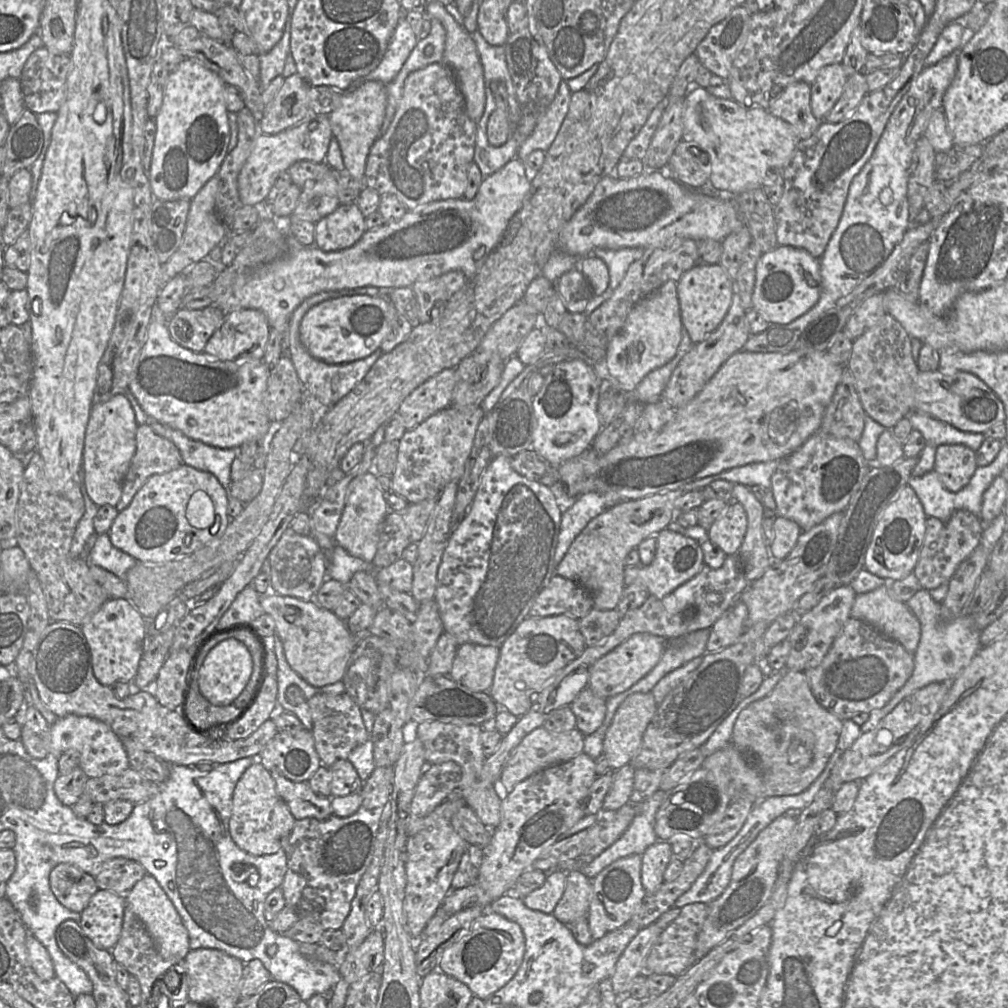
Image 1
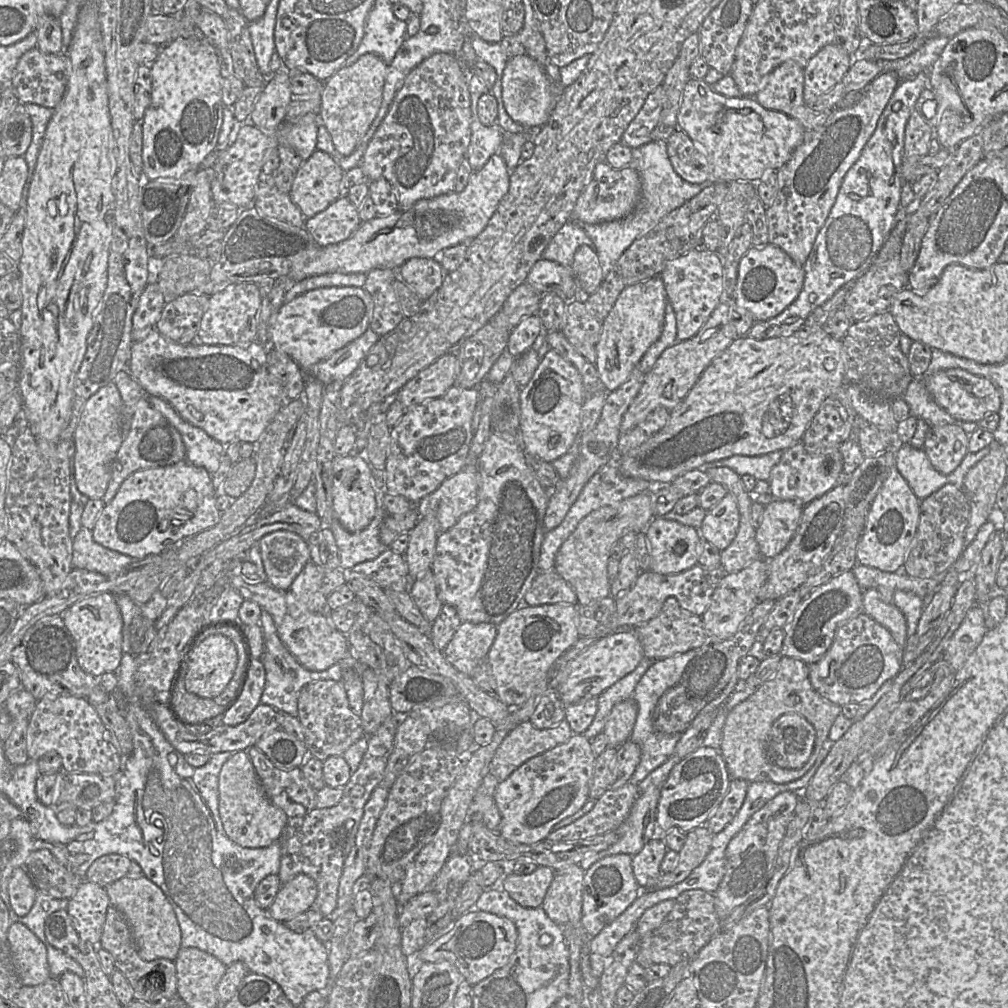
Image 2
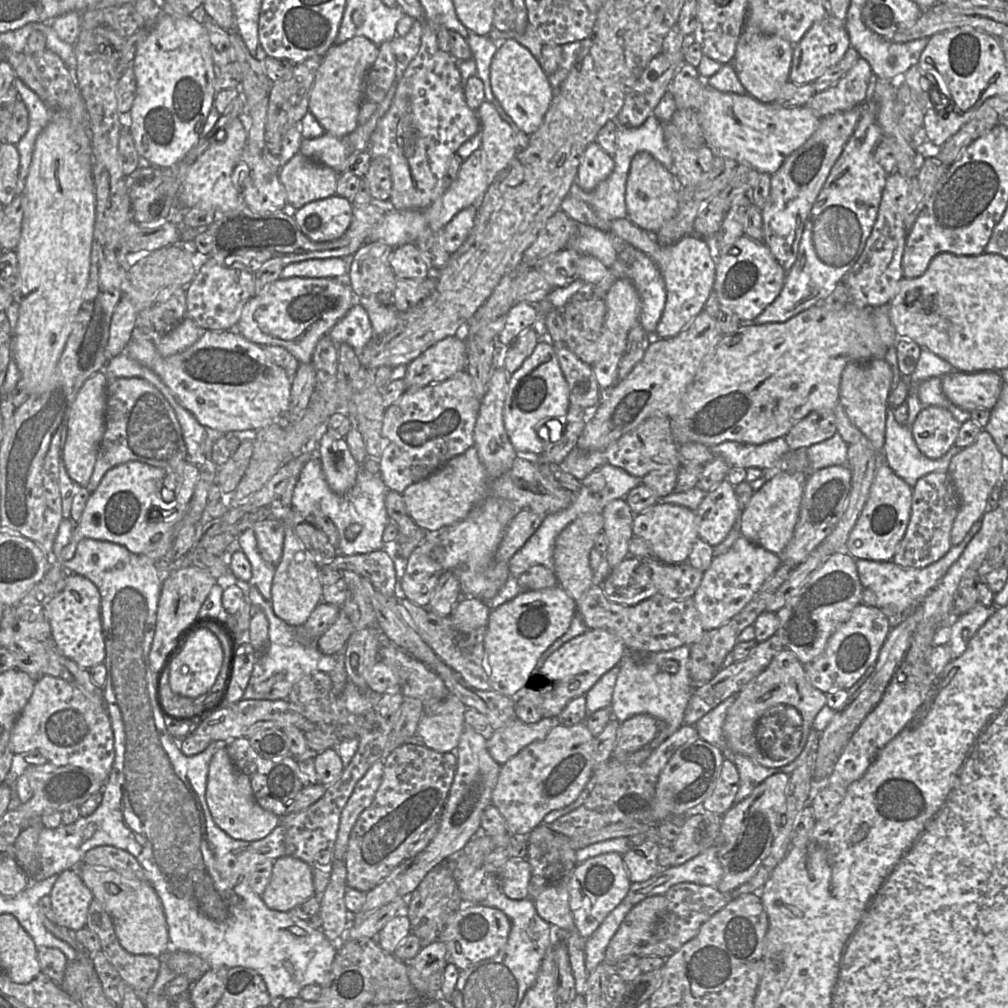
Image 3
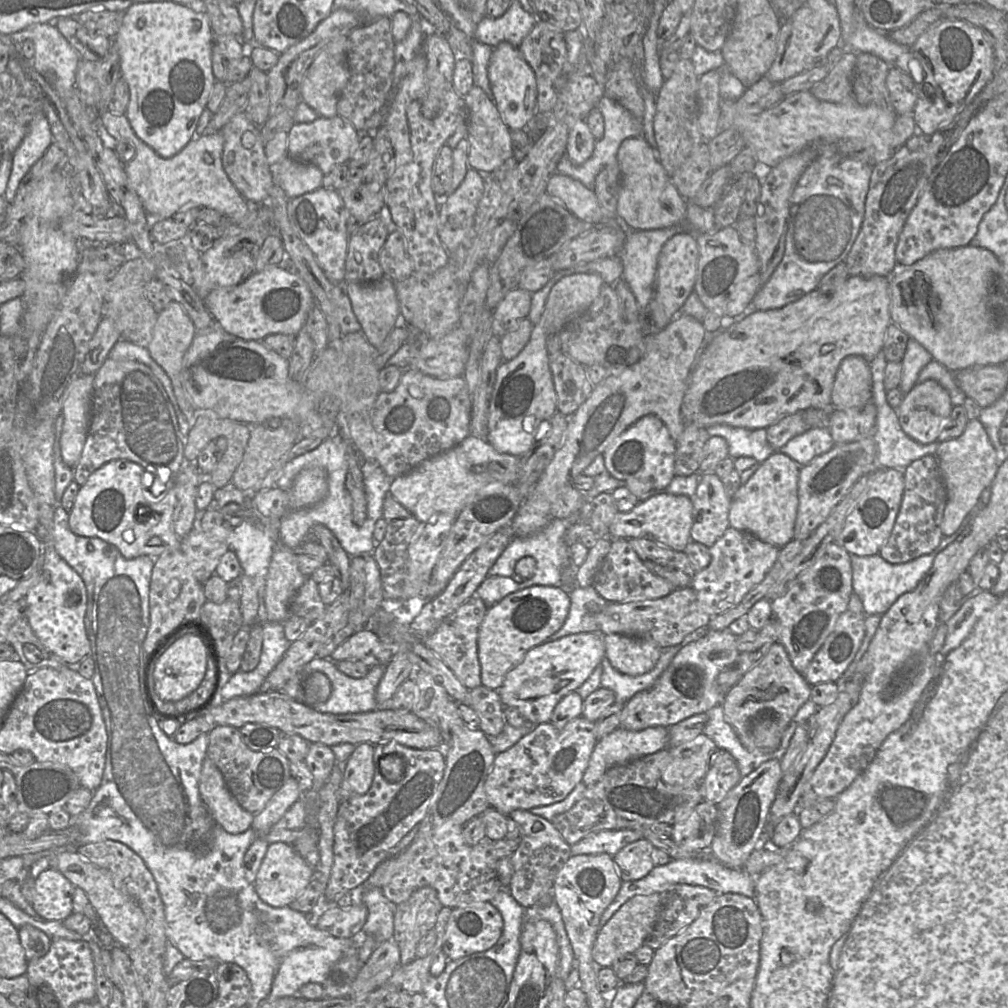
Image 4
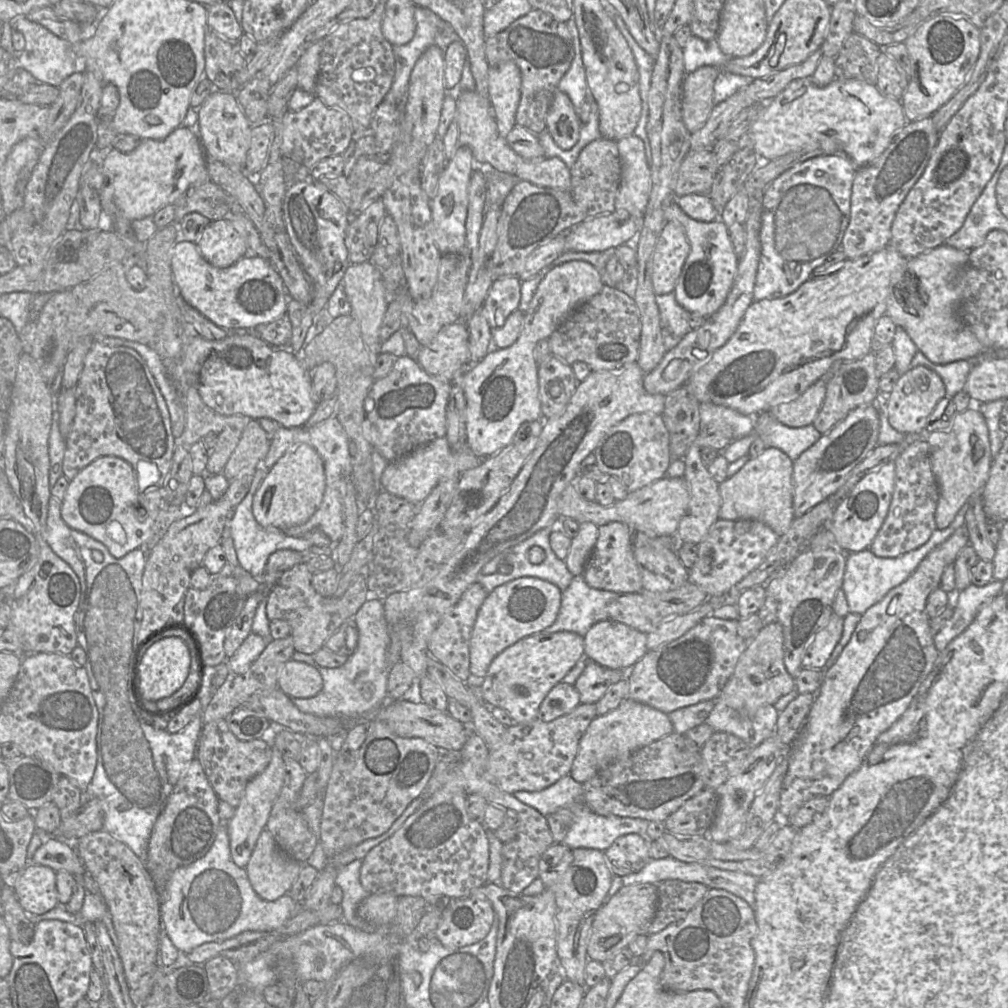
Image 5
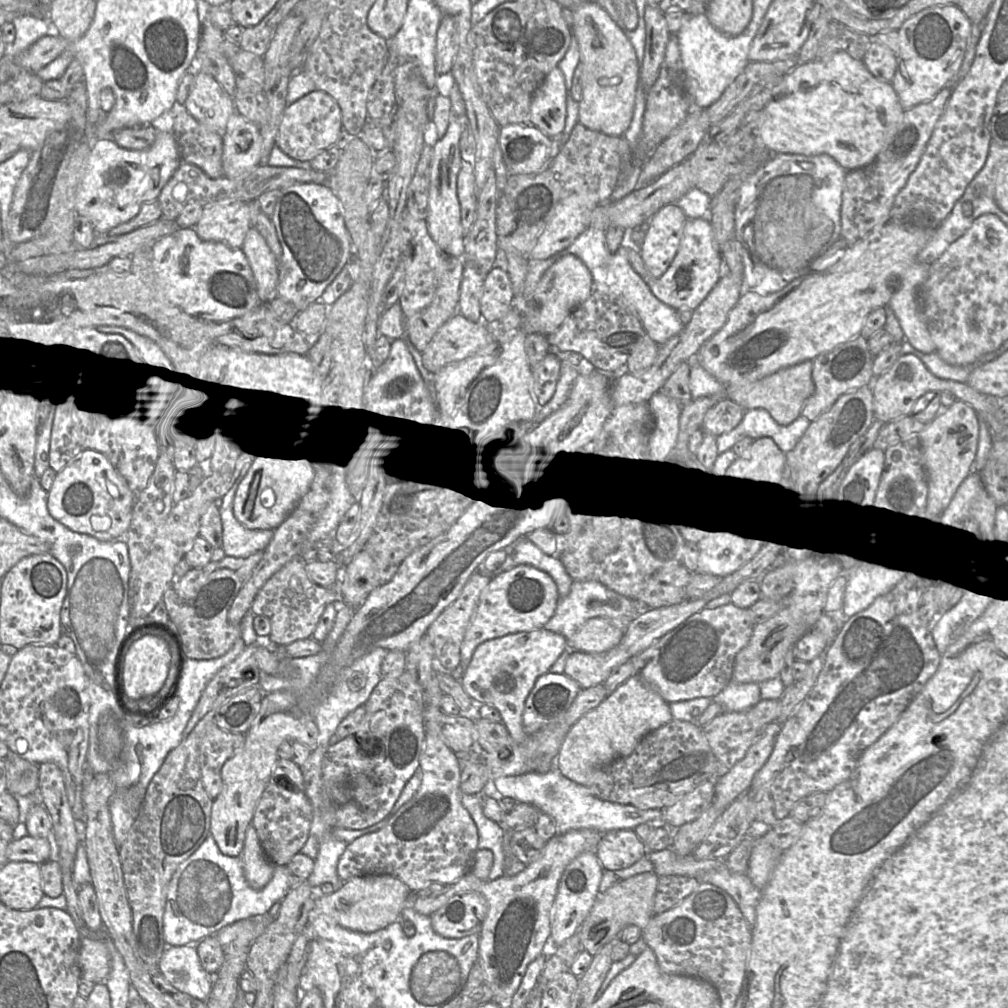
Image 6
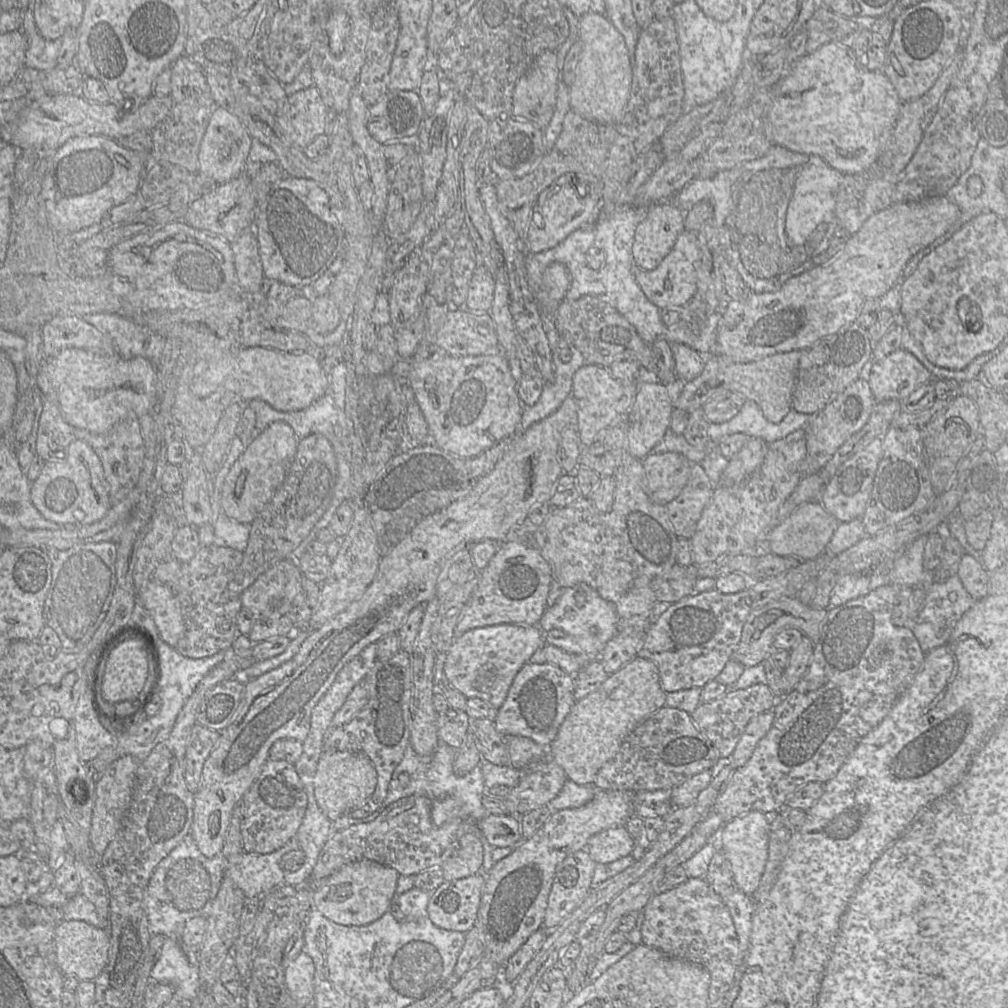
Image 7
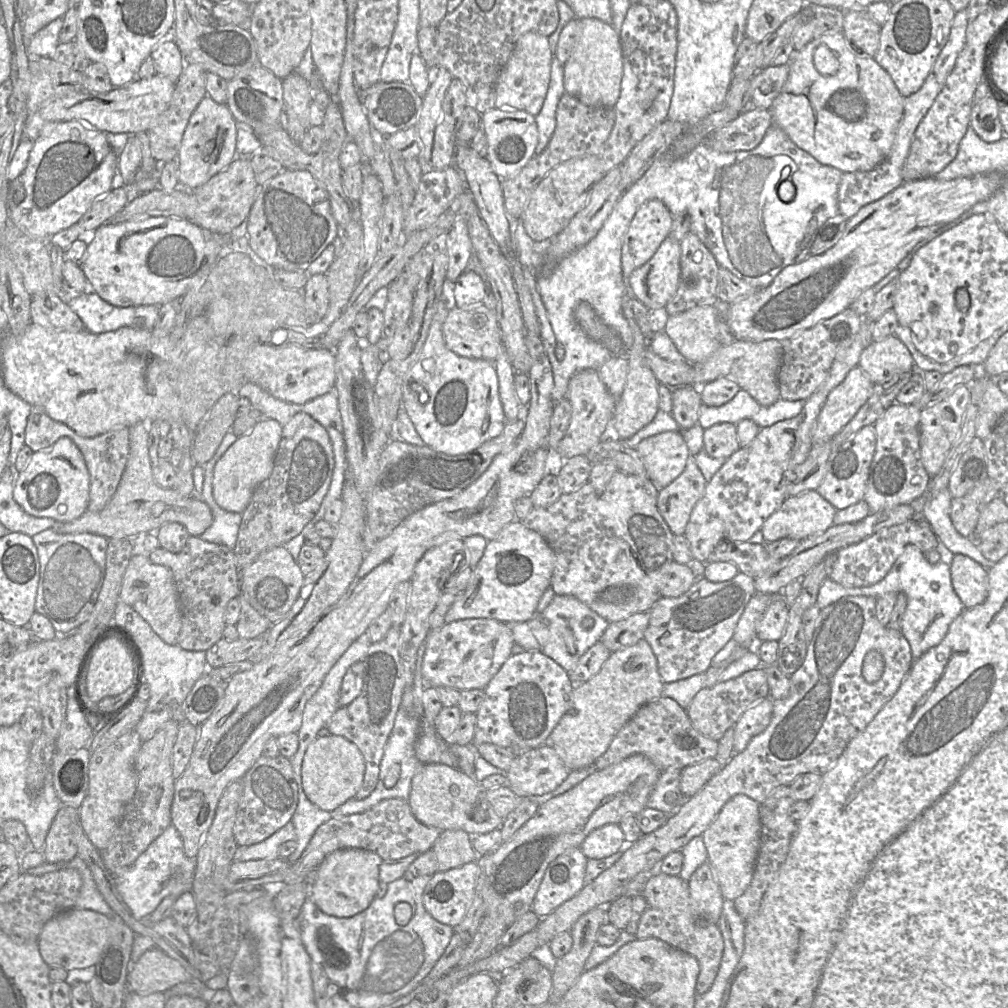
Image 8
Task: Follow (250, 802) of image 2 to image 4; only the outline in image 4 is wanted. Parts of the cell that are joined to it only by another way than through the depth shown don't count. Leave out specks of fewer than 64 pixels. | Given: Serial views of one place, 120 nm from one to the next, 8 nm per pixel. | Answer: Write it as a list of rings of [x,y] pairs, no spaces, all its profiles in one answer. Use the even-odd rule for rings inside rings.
[[[207,757],[201,769],[199,792],[213,820],[225,831],[240,834],[251,828],[254,814],[239,805],[227,788],[221,771]]]

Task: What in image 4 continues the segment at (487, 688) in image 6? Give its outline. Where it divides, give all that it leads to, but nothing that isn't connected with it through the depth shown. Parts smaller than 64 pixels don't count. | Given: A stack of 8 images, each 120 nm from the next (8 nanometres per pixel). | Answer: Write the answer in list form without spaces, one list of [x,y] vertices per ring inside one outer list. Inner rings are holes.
[[[600,632],[570,634],[531,648],[524,660],[510,670],[497,690],[503,705],[516,708],[529,724],[550,723],[558,702],[589,678],[605,657]]]

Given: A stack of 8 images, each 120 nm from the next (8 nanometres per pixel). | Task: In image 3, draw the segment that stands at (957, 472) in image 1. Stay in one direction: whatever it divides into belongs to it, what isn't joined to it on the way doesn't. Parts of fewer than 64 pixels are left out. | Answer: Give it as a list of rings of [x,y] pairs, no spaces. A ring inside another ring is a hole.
[[[926,406],[919,412],[911,433],[926,457],[939,459],[955,446],[960,425],[948,409]]]

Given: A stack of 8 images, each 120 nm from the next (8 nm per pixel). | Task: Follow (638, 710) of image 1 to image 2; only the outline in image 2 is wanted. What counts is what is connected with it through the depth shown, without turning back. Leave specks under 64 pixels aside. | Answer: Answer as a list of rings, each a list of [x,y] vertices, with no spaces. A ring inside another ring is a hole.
[[[632,698],[613,707],[605,722],[607,746],[618,748],[630,739],[637,718],[638,706]]]

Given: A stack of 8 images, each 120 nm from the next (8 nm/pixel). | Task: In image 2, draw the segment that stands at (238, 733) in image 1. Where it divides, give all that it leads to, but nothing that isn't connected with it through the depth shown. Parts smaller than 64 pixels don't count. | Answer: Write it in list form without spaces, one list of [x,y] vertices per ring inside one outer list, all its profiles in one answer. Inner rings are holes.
[[[253,658],[247,667],[246,677],[235,704],[221,715],[222,724],[236,726],[246,721],[261,704],[265,681],[266,671],[263,663],[260,659]]]

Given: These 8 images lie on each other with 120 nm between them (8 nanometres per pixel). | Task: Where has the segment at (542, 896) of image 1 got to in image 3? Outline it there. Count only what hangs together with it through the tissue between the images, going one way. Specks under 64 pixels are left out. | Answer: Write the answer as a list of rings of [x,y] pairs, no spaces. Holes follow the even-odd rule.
[[[518,857],[509,858],[499,871],[499,888],[510,899],[528,898],[528,885],[531,868],[526,860]]]

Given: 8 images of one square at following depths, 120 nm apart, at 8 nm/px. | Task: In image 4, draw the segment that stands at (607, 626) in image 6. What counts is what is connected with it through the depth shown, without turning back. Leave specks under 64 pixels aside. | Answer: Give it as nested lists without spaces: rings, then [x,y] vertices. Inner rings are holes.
[[[603,635],[605,658],[618,672],[626,675],[642,675],[657,663],[661,650],[646,640],[623,635]]]

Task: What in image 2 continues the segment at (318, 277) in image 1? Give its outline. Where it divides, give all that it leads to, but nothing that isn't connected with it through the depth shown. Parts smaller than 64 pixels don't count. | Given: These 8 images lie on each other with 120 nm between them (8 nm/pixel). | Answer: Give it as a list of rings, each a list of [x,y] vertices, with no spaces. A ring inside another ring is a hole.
[[[499,152],[495,153],[480,170],[472,172],[463,191],[421,199],[409,208],[399,208],[390,215],[377,215],[371,220],[361,221],[348,239],[320,247],[301,271],[276,280],[286,280],[294,285],[310,276],[334,272],[366,274],[376,268],[397,271],[410,258],[436,258],[448,247],[461,243],[468,246],[484,230],[507,193],[509,177],[510,170],[504,159]]]

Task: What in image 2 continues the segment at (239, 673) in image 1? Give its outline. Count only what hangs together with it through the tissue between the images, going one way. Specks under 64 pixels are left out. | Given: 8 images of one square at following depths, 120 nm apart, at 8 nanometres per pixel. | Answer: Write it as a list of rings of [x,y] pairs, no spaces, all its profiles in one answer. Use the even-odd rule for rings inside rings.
[[[209,636],[193,650],[186,663],[186,690],[202,698],[218,697],[233,677],[237,663],[237,648],[228,636]]]

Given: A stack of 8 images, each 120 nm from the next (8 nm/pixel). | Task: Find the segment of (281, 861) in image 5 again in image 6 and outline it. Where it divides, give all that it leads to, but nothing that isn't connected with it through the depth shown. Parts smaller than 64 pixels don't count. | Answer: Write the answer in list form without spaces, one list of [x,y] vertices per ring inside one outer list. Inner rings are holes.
[[[251,825],[246,830],[239,858],[249,886],[254,890],[263,889],[272,878],[275,865],[265,856],[256,829]]]

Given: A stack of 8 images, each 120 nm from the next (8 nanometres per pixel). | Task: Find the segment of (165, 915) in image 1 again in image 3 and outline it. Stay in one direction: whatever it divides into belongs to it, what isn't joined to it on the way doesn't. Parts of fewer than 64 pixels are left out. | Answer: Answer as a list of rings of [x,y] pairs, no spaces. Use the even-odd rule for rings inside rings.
[[[82,863],[77,869],[84,884],[113,920],[121,946],[131,954],[163,956],[170,948],[168,926],[162,902],[149,881],[142,881],[107,868]]]

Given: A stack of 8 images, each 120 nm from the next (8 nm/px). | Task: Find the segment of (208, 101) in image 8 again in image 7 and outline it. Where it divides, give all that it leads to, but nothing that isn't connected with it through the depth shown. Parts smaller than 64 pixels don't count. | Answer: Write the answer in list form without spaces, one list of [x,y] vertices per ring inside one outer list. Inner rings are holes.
[[[215,106],[201,141],[198,160],[199,172],[220,184],[243,173],[253,137],[232,110]]]

